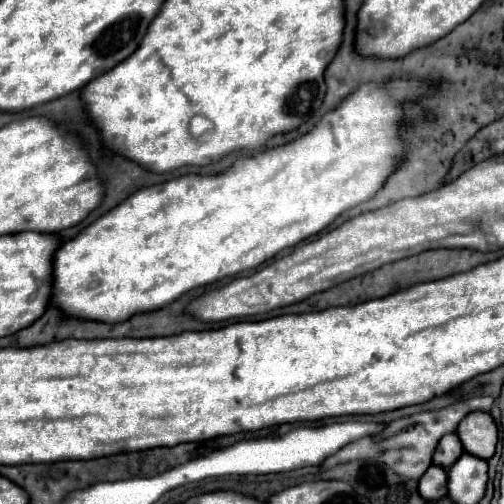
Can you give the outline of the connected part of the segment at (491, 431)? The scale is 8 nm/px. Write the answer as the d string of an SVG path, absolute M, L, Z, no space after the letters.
M477 411L473 415L467 415L459 423L457 435L461 439L463 451L469 455L485 461L493 457L497 445L497 425L489 413Z

